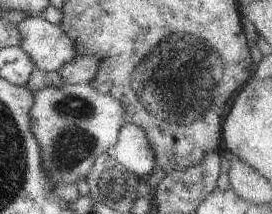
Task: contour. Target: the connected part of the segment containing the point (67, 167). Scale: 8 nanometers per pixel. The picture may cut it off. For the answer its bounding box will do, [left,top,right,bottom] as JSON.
[29,84,123,187]

